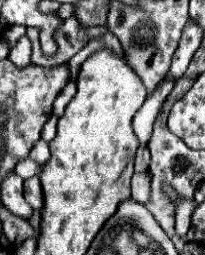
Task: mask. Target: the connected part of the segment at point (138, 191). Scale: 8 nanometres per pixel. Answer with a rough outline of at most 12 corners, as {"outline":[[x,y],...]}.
{"outline":[[135,172],[131,182],[131,198],[145,204],[149,200],[151,176]]}

